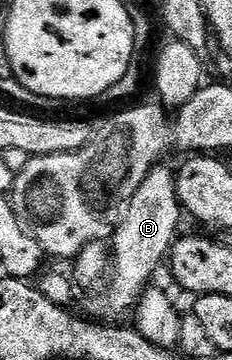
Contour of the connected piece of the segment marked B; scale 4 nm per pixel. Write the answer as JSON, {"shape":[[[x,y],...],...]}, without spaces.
{"shape":[[[160,164],[155,166],[149,172],[149,176],[142,181],[142,185],[134,193],[133,200],[127,206],[127,210],[116,226],[115,233],[111,238],[111,279],[107,288],[106,296],[95,296],[87,304],[89,310],[88,315],[97,320],[119,320],[119,318],[125,314],[130,315],[136,306],[139,304],[139,300],[143,297],[145,291],[150,285],[149,281],[161,262],[166,261],[166,258],[170,255],[171,248],[175,244],[179,232],[179,222],[183,217],[183,209],[179,202],[179,189],[178,189],[178,177],[172,170],[167,167],[167,164]]]}

